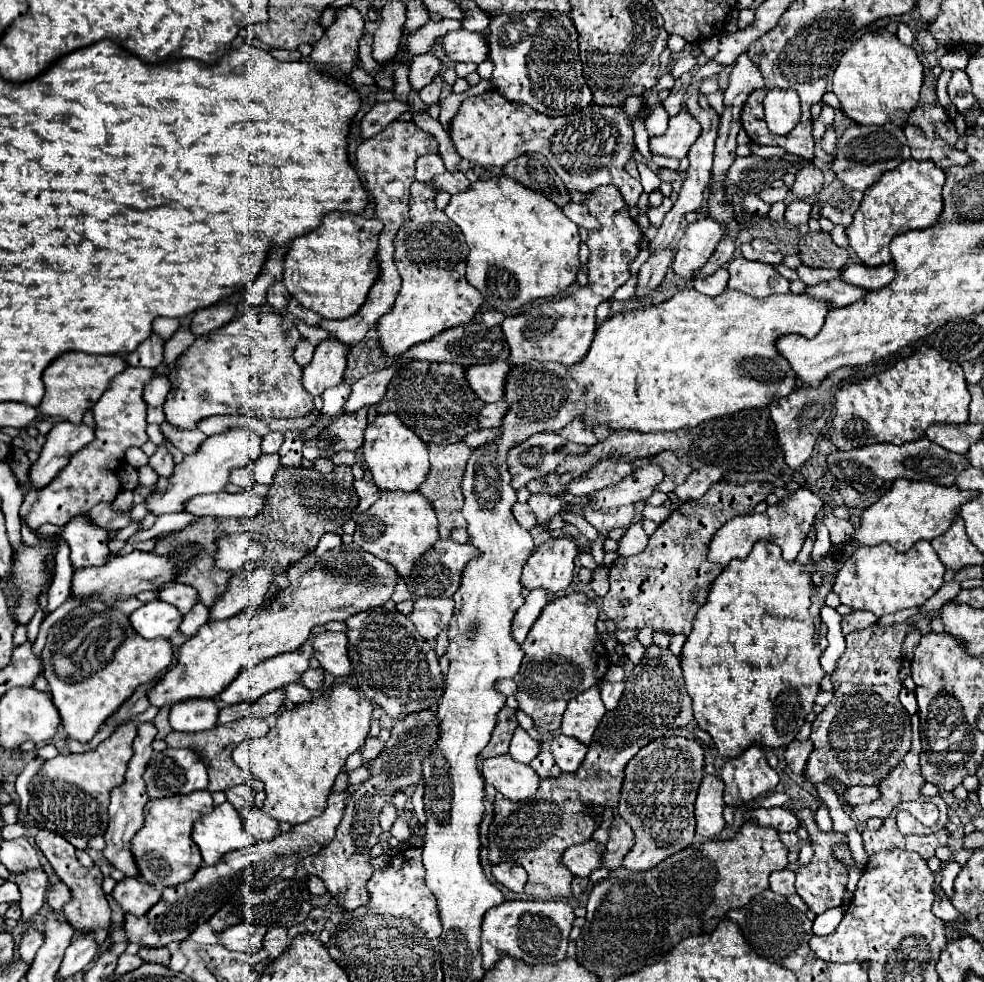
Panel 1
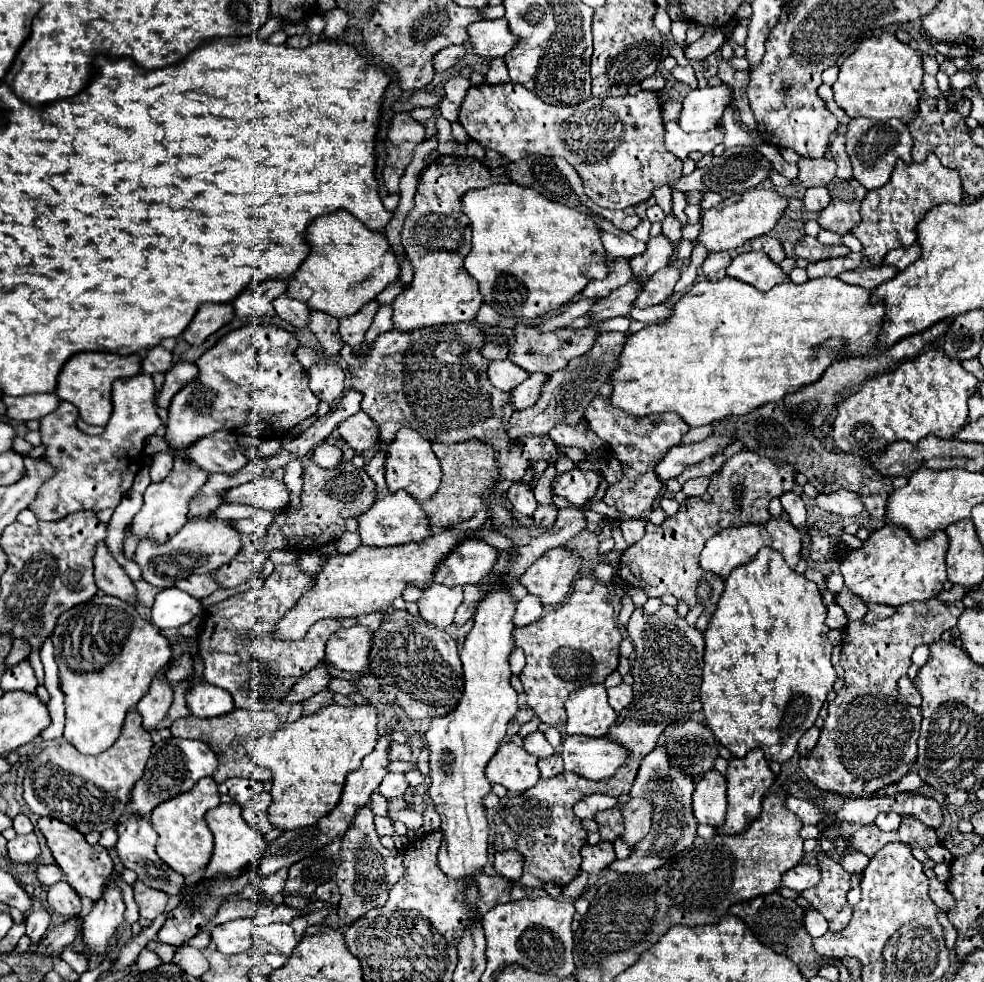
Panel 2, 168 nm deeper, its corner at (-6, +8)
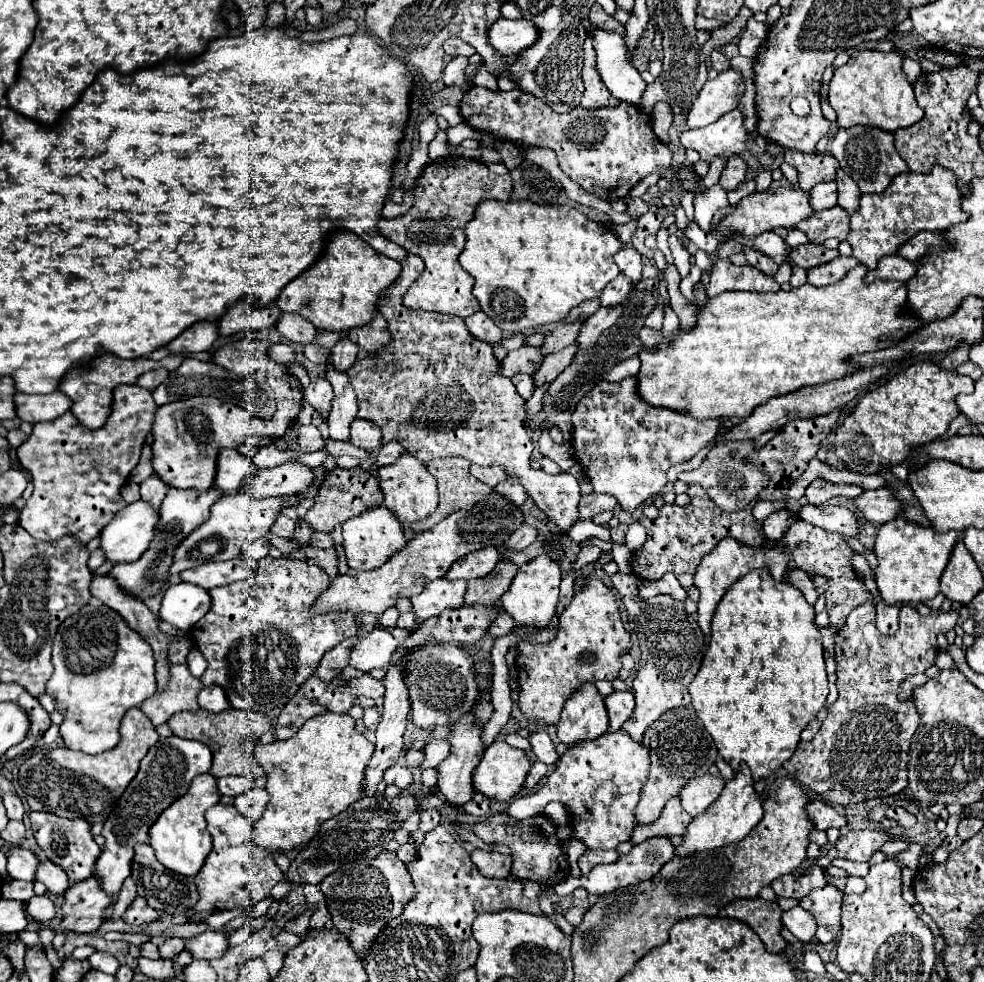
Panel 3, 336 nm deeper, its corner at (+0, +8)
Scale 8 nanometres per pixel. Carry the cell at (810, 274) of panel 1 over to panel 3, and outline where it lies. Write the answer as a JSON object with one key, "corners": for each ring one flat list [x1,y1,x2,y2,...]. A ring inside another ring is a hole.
{"corners":[[838,257,826,265,818,265,816,269,808,271,808,283,820,287,820,285,830,285,846,277,850,269,854,269,858,261,854,257]]}

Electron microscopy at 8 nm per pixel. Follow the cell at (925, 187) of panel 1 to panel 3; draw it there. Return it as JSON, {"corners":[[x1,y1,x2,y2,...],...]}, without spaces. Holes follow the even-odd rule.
{"corners":[[934,165,930,173,902,173,890,181,880,195,862,195,860,207,850,215,848,243,854,249,854,257,874,269,886,255,894,255,902,241,914,237,920,231,944,231,956,223,968,219,968,213,960,209,962,195,956,189,956,177,946,167]]}

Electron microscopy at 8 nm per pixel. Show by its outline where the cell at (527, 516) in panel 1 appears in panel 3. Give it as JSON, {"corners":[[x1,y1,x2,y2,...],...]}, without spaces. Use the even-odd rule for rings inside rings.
{"corners":[[508,477,506,481,502,481,502,485,498,485,496,491,502,497,506,497,508,501,514,501,516,507,522,507,526,503,526,499,528,499,526,491,522,489,522,485,518,485,518,479,514,479,514,477]]}

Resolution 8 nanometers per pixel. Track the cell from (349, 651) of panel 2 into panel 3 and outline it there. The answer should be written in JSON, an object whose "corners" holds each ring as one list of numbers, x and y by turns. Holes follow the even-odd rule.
{"corners":[[380,629,356,635,356,645,350,649,350,665,364,673,376,667,388,667,396,647,398,641]]}

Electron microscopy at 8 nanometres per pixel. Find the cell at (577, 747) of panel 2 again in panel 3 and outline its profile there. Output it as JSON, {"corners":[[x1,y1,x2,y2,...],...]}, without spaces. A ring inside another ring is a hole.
{"corners":[[608,731,598,741,578,741,560,755,546,787,538,793,516,797,510,803,510,817,532,817,542,813,550,801,560,801,572,815,574,837,582,839,588,849,616,849,630,839,636,827,634,807,646,783,648,765,648,747,632,741,626,731]]}

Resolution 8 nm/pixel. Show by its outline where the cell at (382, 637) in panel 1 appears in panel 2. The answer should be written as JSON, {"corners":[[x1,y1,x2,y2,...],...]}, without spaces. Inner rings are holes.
{"corners":[[394,611,386,615,382,627,376,631,372,641,372,653,370,653,370,673,378,679,380,689,384,693,390,693,396,697,396,703,404,709,404,713,410,719,432,719,432,717,444,717,452,709,456,709,462,689,464,689,464,673,460,665,460,653,456,647,456,641,442,629,436,629,434,625,428,625,420,615,410,615,408,611]]}

